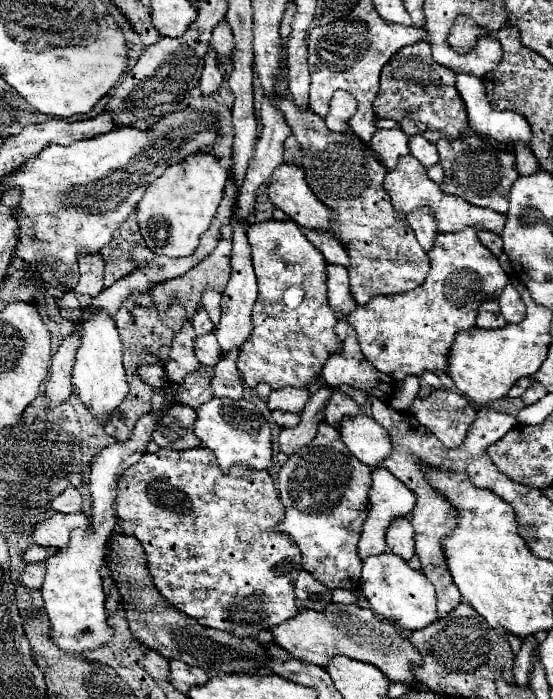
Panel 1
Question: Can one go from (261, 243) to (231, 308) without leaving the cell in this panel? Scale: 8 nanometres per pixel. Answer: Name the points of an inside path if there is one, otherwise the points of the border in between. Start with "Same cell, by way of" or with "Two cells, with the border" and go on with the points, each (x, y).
Two cells, with the border (239, 349), (252, 335), (252, 310), (258, 295), (257, 278), (252, 264), (251, 246), (246, 236), (249, 222)

